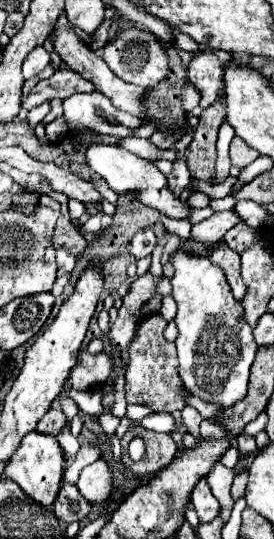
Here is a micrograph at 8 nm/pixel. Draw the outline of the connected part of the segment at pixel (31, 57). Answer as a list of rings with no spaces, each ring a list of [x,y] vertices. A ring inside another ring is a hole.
[[[38,46],[38,48],[32,50],[32,52],[26,56],[26,60],[24,60],[24,78],[26,78],[26,80],[34,78],[34,76],[40,74],[48,64],[50,64],[50,54],[48,54],[42,46]]]

